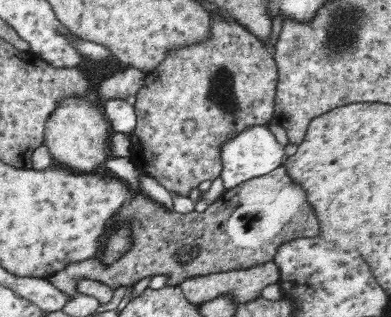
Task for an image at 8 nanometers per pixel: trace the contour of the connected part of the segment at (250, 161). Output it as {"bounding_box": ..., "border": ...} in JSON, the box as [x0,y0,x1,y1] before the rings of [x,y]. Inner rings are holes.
{"bounding_box":[223,126,285,192],"border":[[[257,126],[235,138],[231,144],[227,144],[223,150],[223,174],[225,190],[233,192],[239,186],[244,186],[247,182],[252,182],[257,178],[269,177],[281,167],[281,158],[285,154],[285,149],[278,143],[276,136],[269,130],[269,127]]]}

